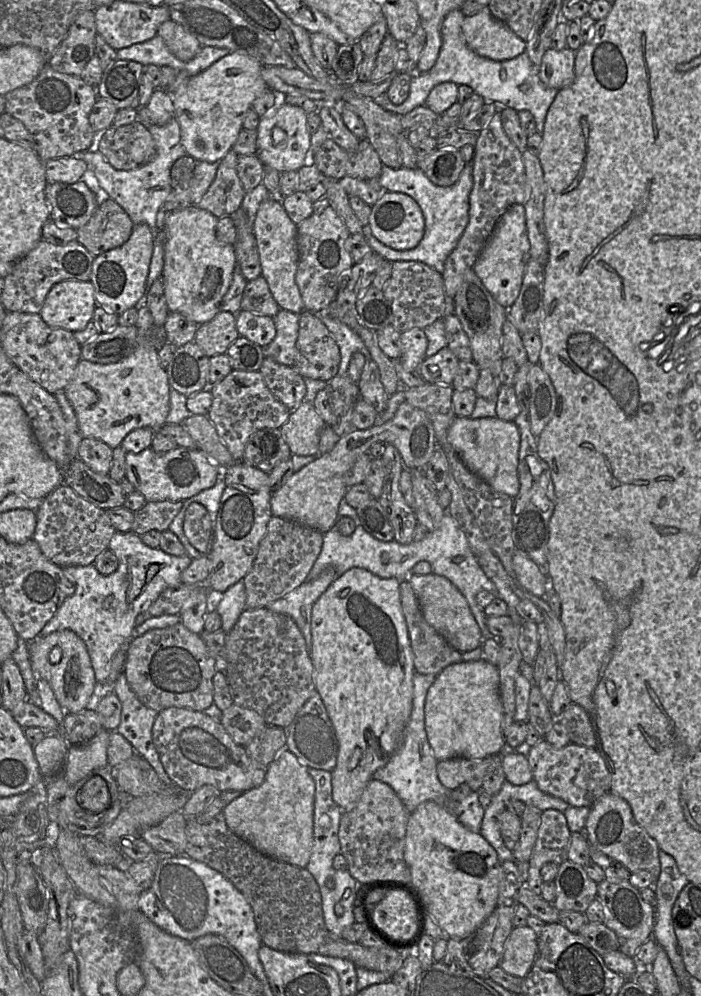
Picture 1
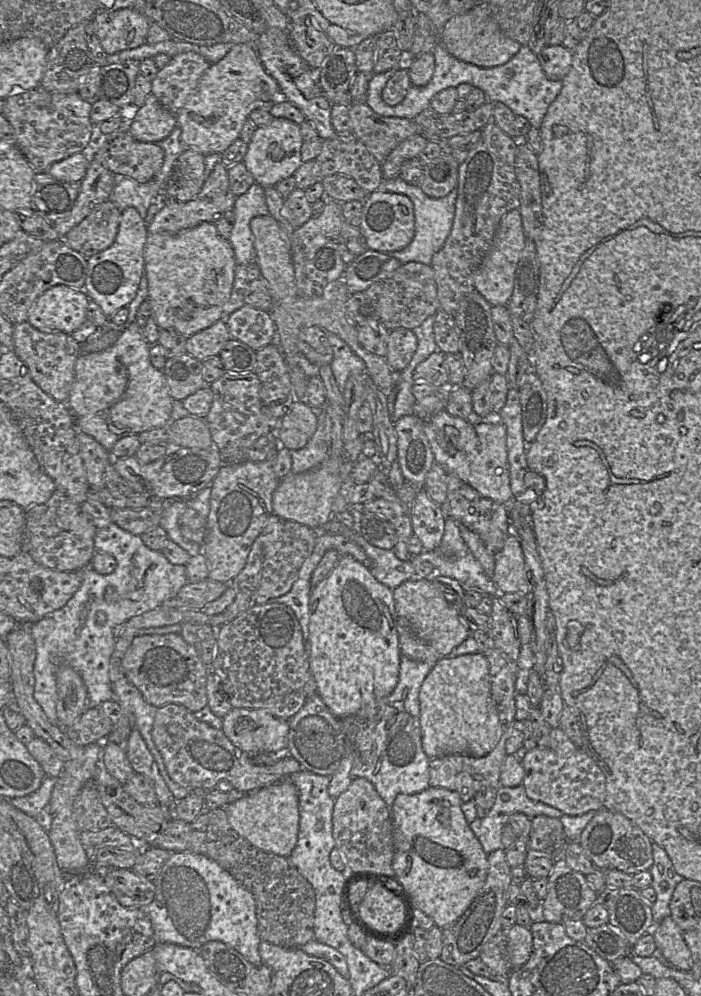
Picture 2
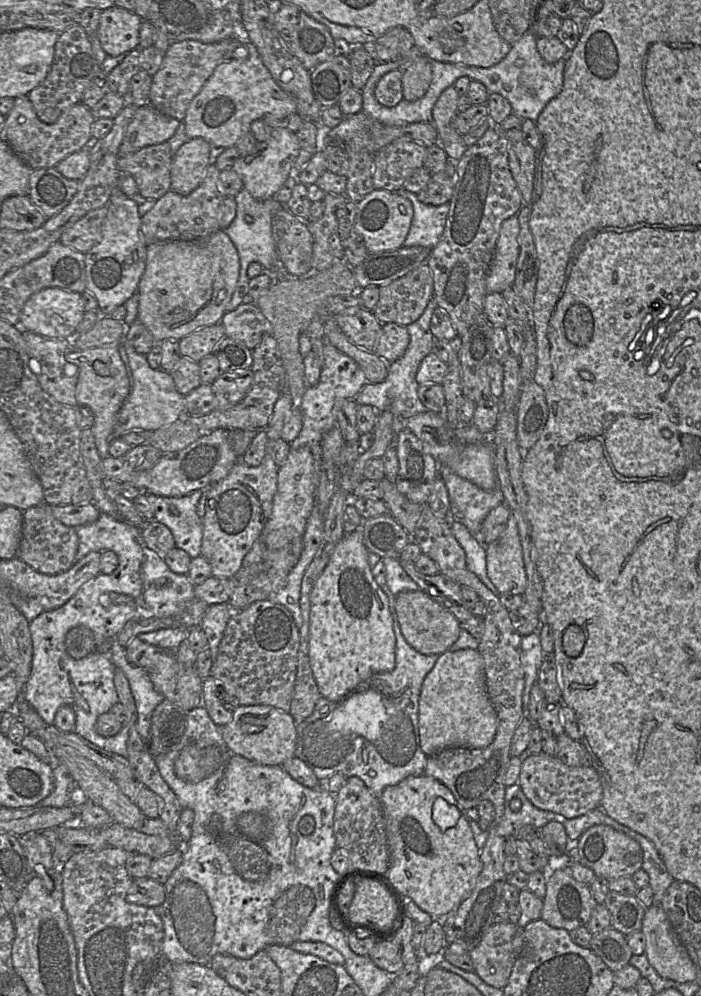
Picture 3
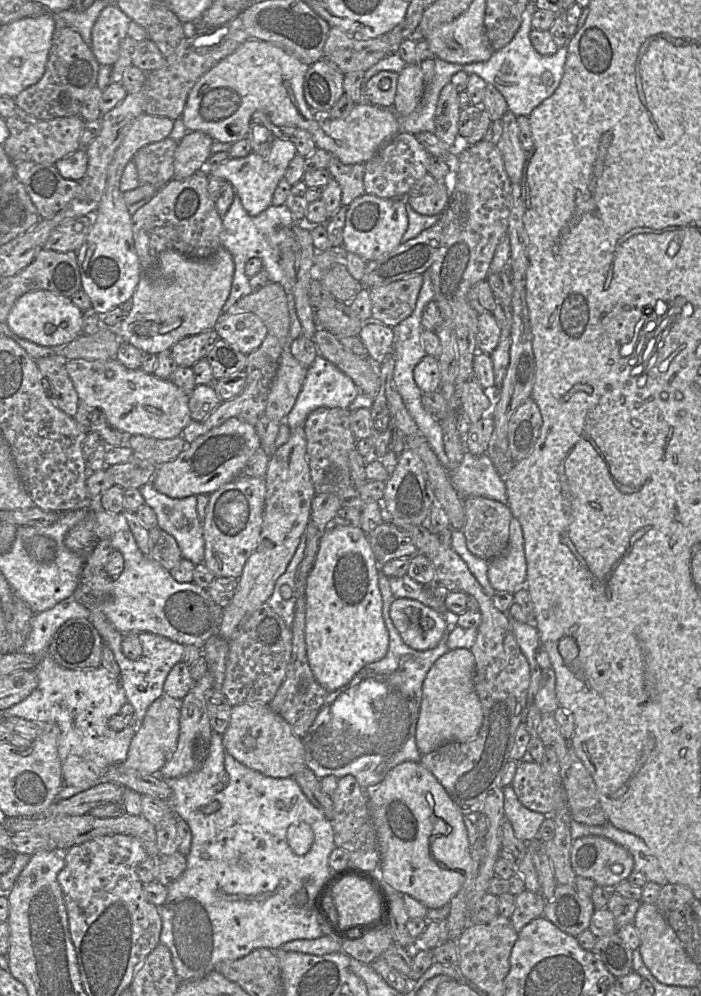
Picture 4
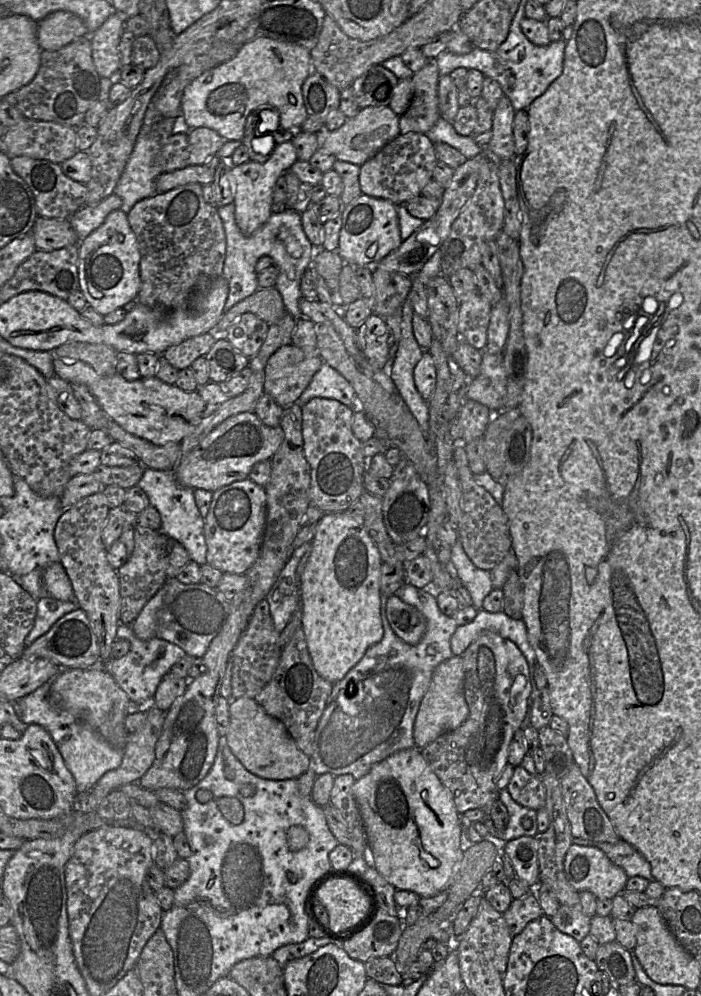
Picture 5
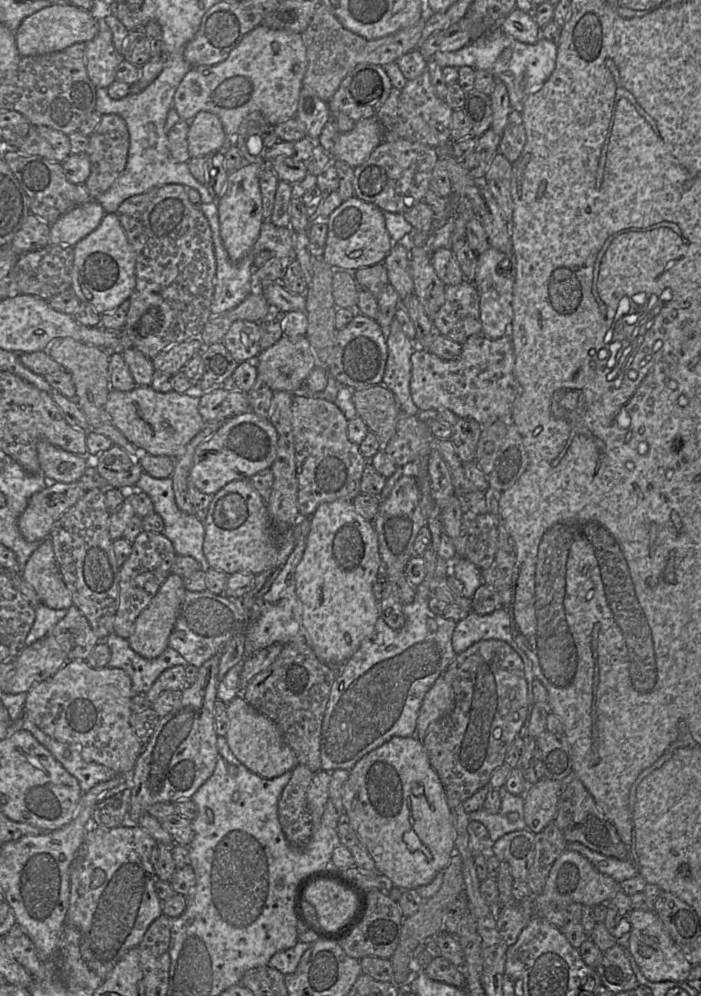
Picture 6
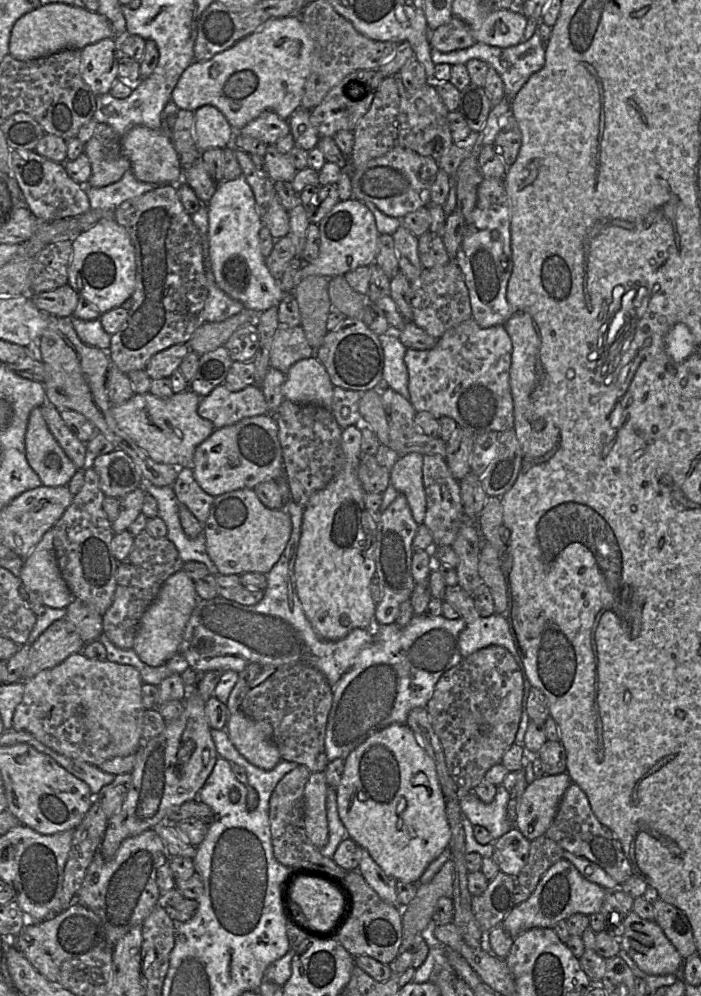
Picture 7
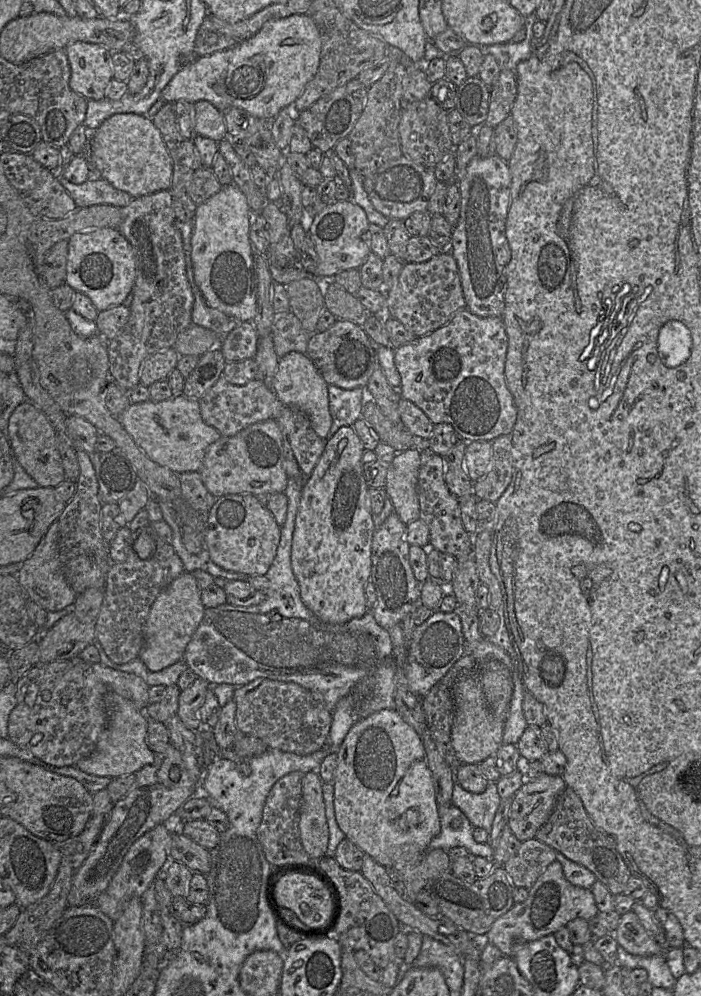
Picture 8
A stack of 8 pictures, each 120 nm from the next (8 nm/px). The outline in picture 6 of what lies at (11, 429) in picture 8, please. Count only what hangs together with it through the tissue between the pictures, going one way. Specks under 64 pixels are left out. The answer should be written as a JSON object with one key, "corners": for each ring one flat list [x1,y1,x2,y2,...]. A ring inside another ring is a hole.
{"corners":[[46,439,37,442,37,455,41,473,50,482,77,482,87,466,93,462,90,456,75,455,51,444]]}

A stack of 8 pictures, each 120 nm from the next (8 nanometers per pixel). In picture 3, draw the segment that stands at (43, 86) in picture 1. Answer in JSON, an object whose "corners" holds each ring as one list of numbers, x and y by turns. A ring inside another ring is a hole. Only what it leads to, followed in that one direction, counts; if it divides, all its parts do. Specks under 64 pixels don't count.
{"corners":[[26,95,14,99,14,105,6,116,2,138,32,170,53,168,70,154,91,143,94,120,91,109,79,102,65,109,54,123,46,124,38,118]]}

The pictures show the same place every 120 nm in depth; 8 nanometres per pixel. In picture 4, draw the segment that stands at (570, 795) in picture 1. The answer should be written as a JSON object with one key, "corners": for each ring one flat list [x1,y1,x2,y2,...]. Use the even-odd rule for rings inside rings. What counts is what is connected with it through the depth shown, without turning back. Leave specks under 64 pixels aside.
{"corners":[[519,761,511,785,517,798,526,808,541,812,546,817,551,816,555,812,555,803,563,803,564,787,561,776,548,773,540,763]]}

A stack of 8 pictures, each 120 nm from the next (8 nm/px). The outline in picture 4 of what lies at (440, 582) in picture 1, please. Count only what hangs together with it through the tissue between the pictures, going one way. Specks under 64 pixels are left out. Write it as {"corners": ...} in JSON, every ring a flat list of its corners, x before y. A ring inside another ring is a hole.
{"corners":[[409,598,394,599,390,616,403,642,418,651,436,647,449,628,444,615]]}

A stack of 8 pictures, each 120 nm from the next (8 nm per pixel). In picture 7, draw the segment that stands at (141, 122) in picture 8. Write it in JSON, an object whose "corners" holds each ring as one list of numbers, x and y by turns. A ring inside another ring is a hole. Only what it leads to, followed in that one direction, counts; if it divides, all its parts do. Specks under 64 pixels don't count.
{"corners":[[134,126,121,138,121,147,129,159,131,170,141,182,156,185,177,185,182,181,182,167,179,154,172,141,162,130,155,130,145,126]]}

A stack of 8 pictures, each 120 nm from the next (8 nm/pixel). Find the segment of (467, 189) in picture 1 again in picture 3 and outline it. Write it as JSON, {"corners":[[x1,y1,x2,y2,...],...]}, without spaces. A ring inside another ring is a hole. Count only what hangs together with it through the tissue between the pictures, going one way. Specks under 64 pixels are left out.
{"corners":[[403,187,390,192,407,198,413,205,412,223,402,247,421,246,432,250,443,234,450,204,424,204,418,200,417,194]]}

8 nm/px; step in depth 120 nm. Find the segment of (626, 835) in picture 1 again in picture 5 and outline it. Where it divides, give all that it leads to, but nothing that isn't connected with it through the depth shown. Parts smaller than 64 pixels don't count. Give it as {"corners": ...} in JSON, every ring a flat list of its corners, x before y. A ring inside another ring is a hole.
{"corners":[[572,843,564,859,564,872,573,889,589,891,597,899,612,899,625,889,628,876,596,847]]}

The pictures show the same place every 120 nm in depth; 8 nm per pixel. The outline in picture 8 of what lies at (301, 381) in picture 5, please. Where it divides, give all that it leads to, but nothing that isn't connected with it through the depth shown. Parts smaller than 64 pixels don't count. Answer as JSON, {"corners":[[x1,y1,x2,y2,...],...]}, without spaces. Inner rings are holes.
{"corners":[[291,312,277,315,272,329,274,349,279,358,290,352,307,352,308,334,299,319]]}

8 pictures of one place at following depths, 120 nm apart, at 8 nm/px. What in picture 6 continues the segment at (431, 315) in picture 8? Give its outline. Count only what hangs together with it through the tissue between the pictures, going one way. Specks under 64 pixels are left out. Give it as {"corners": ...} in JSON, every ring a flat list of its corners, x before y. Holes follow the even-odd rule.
{"corners":[[465,279,457,285,446,285,445,301,432,318,432,323,435,331,460,344,481,333,479,294,474,284]]}

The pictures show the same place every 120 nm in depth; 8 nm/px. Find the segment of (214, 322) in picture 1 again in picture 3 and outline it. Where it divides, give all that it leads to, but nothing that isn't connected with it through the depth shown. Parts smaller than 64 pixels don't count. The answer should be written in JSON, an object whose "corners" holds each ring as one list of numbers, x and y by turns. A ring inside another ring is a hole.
{"corners":[[219,322,195,331,179,341,182,357,200,362,213,353,214,348,224,339,225,331]]}

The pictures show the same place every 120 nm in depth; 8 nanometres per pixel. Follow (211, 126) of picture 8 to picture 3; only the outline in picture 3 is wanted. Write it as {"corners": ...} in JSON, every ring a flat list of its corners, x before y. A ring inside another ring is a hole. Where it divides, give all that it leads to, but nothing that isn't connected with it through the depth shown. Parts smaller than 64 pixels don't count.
{"corners":[[203,138,188,139,173,155,171,190,188,195,203,181,212,145]]}

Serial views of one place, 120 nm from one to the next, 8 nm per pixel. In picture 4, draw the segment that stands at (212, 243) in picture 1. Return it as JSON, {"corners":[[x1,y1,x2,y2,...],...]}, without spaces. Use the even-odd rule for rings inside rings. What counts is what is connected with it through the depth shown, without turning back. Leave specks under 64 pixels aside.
{"corners":[[221,246,212,256,205,259,187,257,174,250,162,252,152,269,144,271,132,295,132,308,116,327,112,328,121,341,128,342,143,353,158,354,179,340,214,329,220,319,233,281,235,264,231,253]]}

